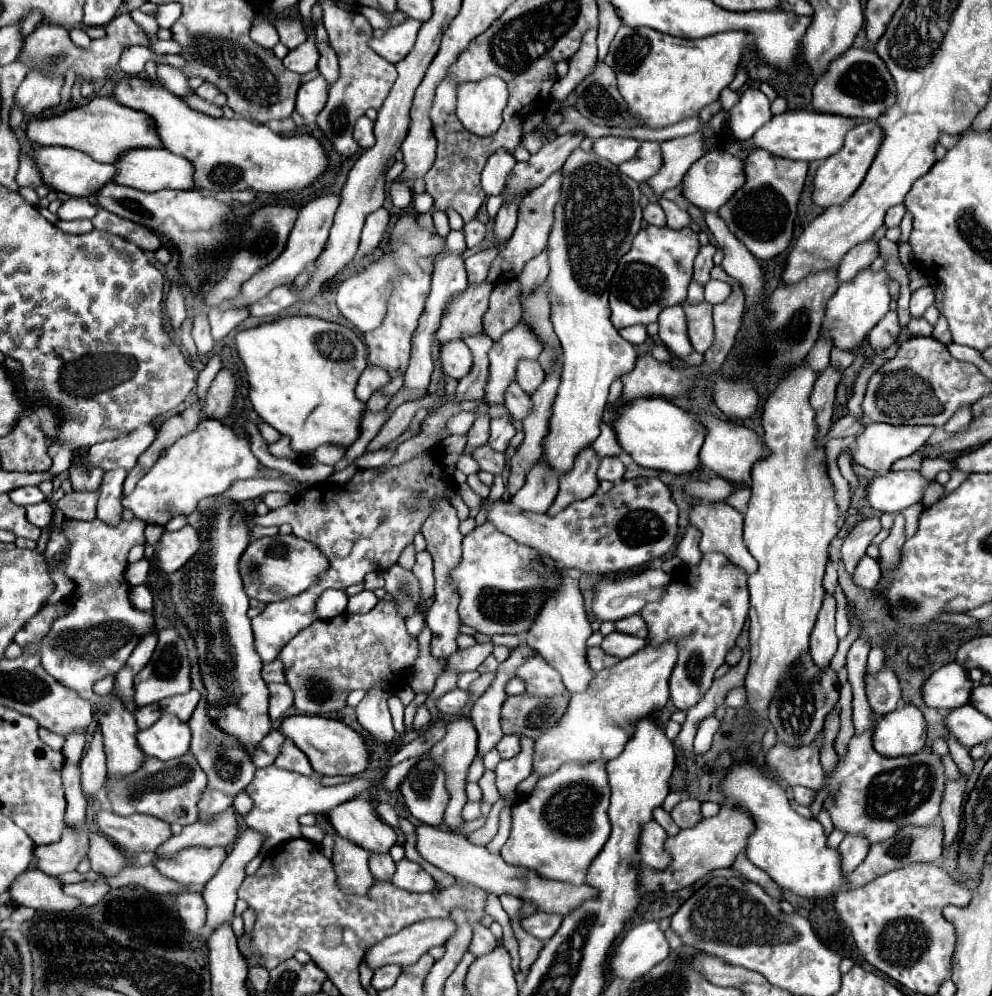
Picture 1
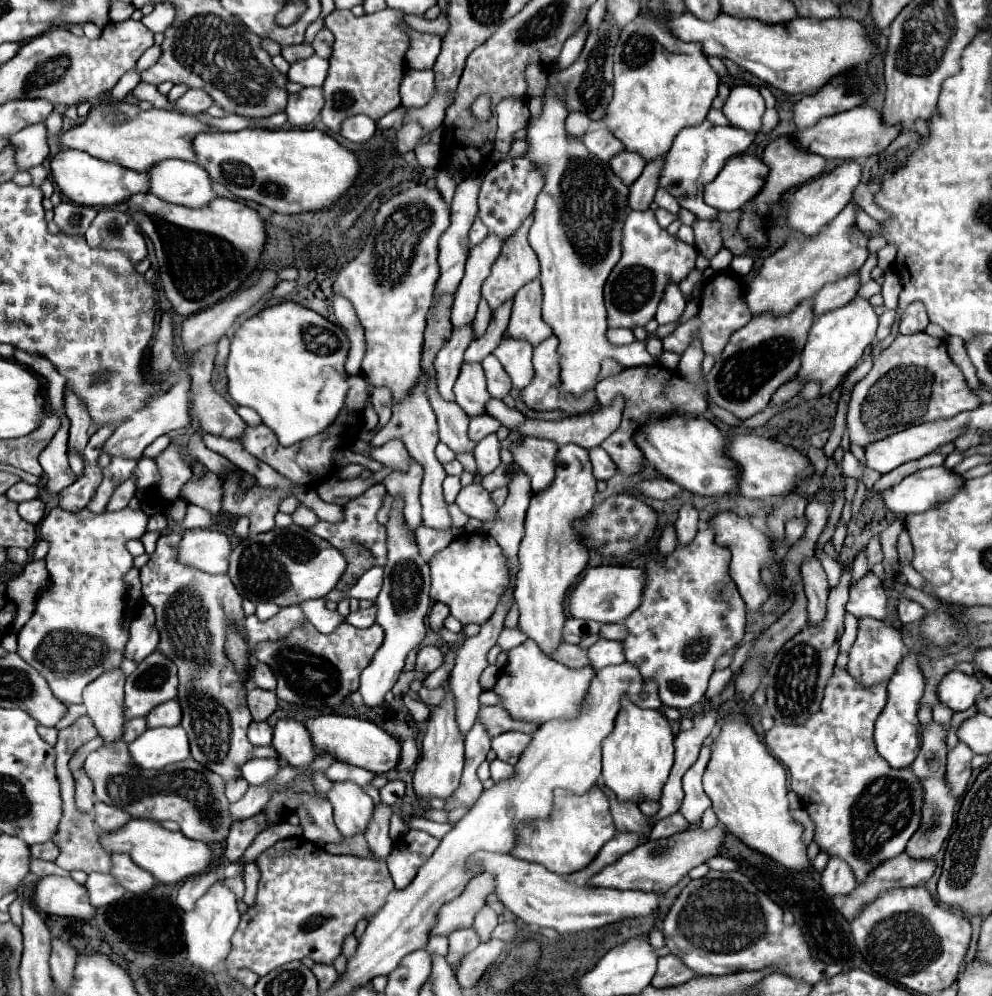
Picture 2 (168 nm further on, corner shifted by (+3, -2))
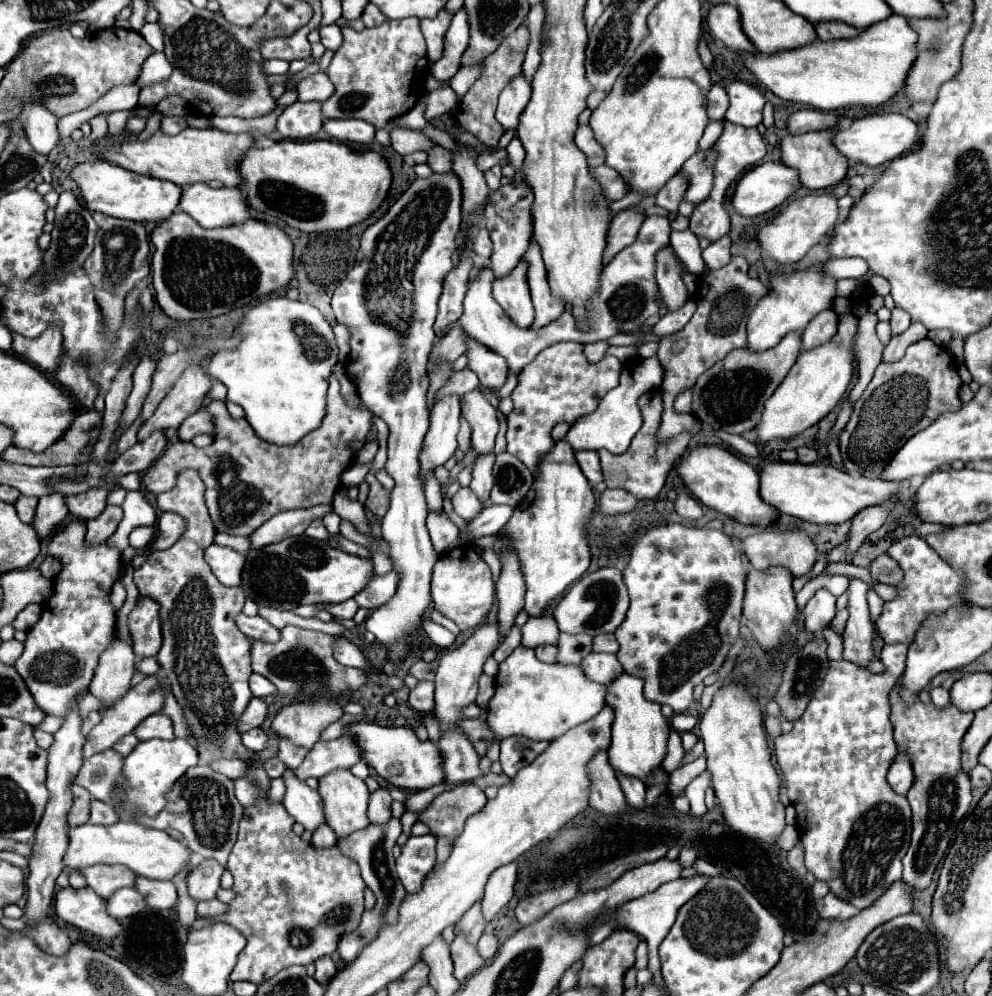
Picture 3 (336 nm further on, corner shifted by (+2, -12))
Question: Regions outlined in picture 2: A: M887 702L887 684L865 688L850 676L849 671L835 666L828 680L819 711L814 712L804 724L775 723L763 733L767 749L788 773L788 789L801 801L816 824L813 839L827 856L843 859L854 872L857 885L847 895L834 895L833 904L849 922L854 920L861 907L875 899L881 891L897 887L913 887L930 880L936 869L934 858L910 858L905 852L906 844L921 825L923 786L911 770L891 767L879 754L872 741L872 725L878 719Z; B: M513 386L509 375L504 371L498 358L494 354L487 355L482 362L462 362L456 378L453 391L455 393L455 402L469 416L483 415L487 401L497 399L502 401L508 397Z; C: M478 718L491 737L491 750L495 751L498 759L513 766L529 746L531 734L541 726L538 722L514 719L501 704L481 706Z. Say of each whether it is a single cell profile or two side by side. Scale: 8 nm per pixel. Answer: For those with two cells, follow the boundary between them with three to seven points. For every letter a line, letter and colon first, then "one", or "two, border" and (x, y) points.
A: two, border (904, 852), (899, 852), (893, 857), (880, 862), (857, 883)
B: two, border (481, 362), (480, 364), (486, 379), (486, 390), (491, 397)
C: two, border (530, 735), (525, 731), (508, 730), (491, 738)

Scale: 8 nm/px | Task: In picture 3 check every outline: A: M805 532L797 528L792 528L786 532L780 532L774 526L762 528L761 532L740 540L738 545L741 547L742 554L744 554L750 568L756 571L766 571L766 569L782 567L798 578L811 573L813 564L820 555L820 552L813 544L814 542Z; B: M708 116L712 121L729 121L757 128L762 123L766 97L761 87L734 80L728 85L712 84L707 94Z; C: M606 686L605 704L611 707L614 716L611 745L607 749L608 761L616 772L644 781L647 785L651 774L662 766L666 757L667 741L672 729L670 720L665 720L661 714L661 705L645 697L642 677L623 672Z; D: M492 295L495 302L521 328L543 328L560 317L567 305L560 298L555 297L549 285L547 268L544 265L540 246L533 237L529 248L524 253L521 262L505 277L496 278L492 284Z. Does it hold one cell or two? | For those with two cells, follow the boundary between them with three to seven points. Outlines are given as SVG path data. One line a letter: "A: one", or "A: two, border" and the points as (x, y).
A: one
B: two, border (725, 87), (728, 97), (725, 118)
C: one
D: two, border (522, 258), (526, 265), (526, 283), (534, 309), (534, 318), (530, 327)

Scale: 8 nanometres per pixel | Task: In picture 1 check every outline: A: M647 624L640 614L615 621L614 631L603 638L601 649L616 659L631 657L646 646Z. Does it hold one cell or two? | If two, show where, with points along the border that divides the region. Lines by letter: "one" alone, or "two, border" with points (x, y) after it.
A: two, border (614, 630), (633, 634), (644, 639)

